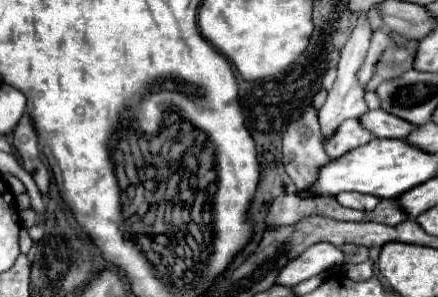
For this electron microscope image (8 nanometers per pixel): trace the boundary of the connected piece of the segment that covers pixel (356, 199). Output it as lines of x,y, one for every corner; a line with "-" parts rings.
342,192
336,196
336,200
346,208
354,208
354,210
362,210
362,212
372,212
380,202
378,198
366,196
360,192

